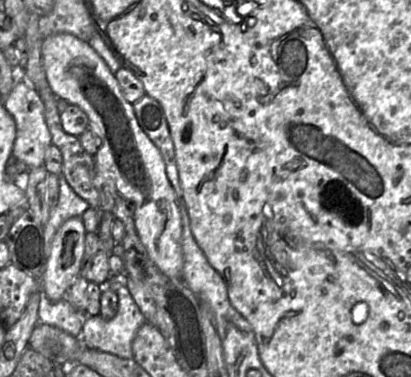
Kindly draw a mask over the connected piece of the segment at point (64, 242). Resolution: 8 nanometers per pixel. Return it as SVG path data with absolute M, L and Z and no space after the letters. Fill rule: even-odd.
M80 216L68 219L56 232L40 279L40 290L52 301L63 299L74 279L81 273L86 234Z

